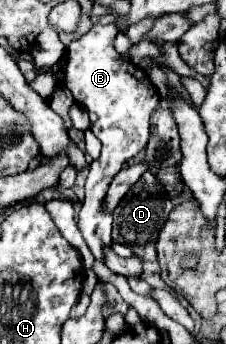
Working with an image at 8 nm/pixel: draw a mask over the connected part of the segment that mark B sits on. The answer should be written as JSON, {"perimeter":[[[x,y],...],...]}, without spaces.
{"perimeter":[[[97,24],[79,40],[73,40],[67,46],[65,86],[73,92],[77,104],[81,104],[87,112],[95,112],[99,116],[99,120],[91,126],[91,132],[99,138],[103,148],[99,160],[93,160],[93,164],[89,166],[89,176],[85,182],[85,200],[79,212],[79,230],[97,260],[101,260],[103,248],[111,246],[113,218],[111,212],[103,210],[105,190],[109,188],[109,182],[121,170],[121,166],[145,148],[151,134],[149,116],[159,102],[159,94],[149,82],[147,74],[135,68],[133,62],[123,60],[123,56],[115,50],[117,32],[119,30],[113,28],[113,24]]]}

